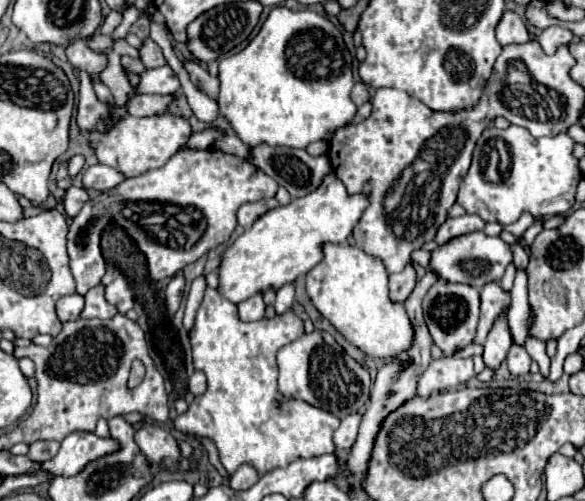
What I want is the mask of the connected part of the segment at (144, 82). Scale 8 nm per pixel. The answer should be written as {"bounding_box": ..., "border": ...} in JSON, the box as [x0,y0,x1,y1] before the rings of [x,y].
{"bounding_box":[137,64,179,94],"border":[[[165,64],[161,68],[153,68],[141,74],[141,82],[137,86],[137,94],[175,94],[179,92],[179,80],[175,72]]]}

